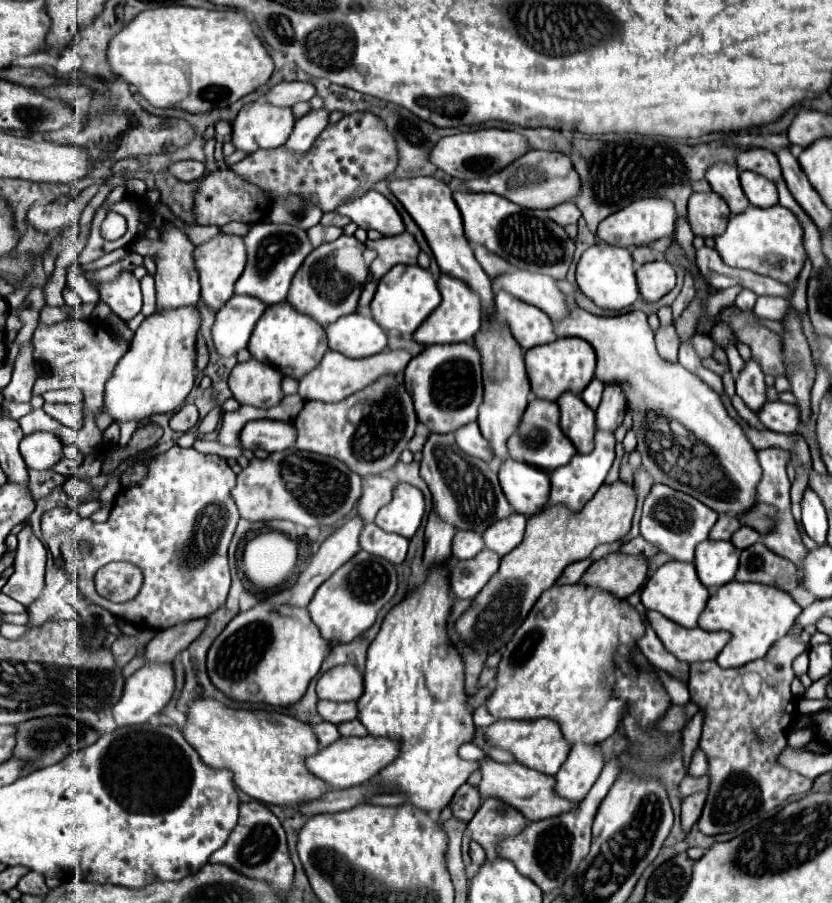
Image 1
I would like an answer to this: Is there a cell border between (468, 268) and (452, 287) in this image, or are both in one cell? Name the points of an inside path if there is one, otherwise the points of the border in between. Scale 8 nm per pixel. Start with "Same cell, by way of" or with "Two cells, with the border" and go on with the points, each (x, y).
Two cells, with the border (442, 273), (464, 280), (464, 283), (467, 283), (468, 287), (471, 287), (472, 291), (476, 292), (476, 295), (480, 297), (480, 307), (484, 317)

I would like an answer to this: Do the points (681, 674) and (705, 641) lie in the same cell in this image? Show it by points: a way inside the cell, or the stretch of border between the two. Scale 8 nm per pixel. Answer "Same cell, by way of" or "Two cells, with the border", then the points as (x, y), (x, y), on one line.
Two cells, with the border (647, 622), (655, 631), (663, 646), (680, 661), (688, 662), (690, 665)

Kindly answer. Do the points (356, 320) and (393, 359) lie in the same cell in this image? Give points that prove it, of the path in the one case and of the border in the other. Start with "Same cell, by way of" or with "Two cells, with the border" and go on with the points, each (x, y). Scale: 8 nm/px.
Two cells, with the border (328, 350), (340, 352), (343, 356), (347, 356), (347, 358), (359, 359), (374, 356), (388, 349)

